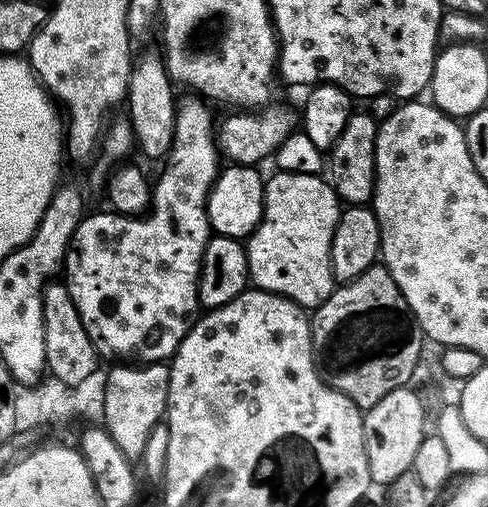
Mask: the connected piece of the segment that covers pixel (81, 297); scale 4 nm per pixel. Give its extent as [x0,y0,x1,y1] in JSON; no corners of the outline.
[64,94,220,364]

